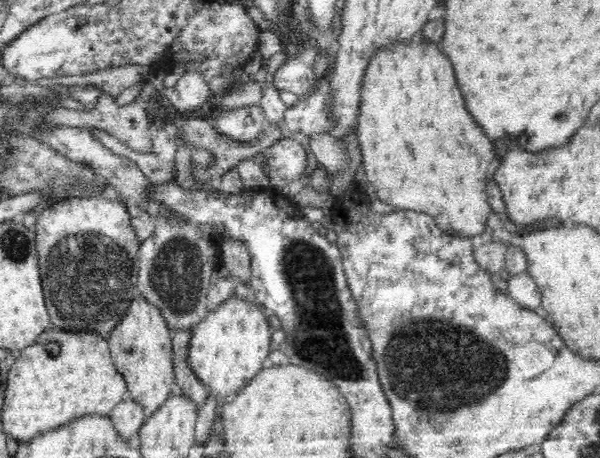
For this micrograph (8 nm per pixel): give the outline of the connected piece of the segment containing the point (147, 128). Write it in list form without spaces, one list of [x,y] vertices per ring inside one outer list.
[[[147,81],[141,96],[131,104],[121,106],[115,98],[107,93],[102,93],[97,103],[83,110],[75,110],[69,108],[53,108],[51,111],[44,112],[39,118],[42,122],[53,122],[56,125],[65,127],[77,127],[82,129],[99,128],[106,130],[111,136],[117,138],[121,144],[125,144],[133,150],[133,152],[141,152],[141,154],[152,154],[153,146],[153,119],[147,114],[147,102],[153,94],[155,94],[155,86],[151,81]]]

